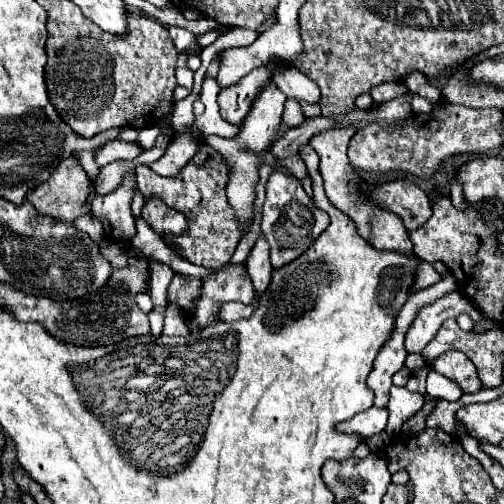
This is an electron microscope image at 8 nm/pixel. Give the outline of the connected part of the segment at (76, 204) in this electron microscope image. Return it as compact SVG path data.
M66 157L58 163L58 167L52 171L52 177L44 181L44 185L38 185L32 189L26 197L26 201L46 217L60 217L61 220L70 220L90 213L91 203L94 199L94 185L90 177L84 173L82 165L74 157Z

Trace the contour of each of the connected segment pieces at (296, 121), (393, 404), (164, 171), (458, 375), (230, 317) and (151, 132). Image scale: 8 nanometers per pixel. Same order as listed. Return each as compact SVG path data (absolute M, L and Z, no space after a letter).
M286 99L282 119L284 119L284 123L286 123L288 127L300 127L300 125L306 121L304 111L302 111L302 105L300 105L296 99Z
M392 387L390 389L390 401L388 401L388 413L390 413L390 419L388 419L388 425L386 425L386 433L392 437L396 435L404 421L418 413L424 405L424 397L420 393L412 393L408 391L406 387Z
M176 133L166 149L166 153L150 163L150 169L162 177L176 177L180 169L198 153L200 139L194 139L190 133Z
M450 351L450 353L438 355L432 361L432 369L436 369L438 373L442 373L444 377L456 381L462 387L464 393L476 393L476 391L482 389L482 383L478 379L476 367L460 351Z
M230 301L230 303L224 303L220 305L220 311L218 311L218 319L216 321L238 321L238 319L244 319L244 317L250 317L254 313L254 305L244 305L244 303L236 303L236 301Z
M156 125L140 129L140 133L138 133L138 137L136 137L136 141L134 141L134 143L136 143L142 151L152 149L152 147L156 145Z

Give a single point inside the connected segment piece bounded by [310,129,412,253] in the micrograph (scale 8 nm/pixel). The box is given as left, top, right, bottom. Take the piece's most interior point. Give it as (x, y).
(381, 227)

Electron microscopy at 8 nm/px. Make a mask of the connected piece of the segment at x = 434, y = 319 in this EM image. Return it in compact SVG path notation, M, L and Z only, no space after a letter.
M454 291L448 297L442 297L436 303L420 309L410 331L406 333L406 351L422 353L422 349L436 337L442 323L450 317L458 317L460 313L470 315L474 325L484 325L484 329L496 329L494 321L488 321L488 317L484 319L484 313L480 313L480 309L476 309L466 297L460 297L460 293Z

